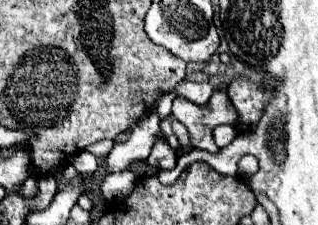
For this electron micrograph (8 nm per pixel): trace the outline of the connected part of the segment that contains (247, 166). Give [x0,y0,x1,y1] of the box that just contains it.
[239,155,257,177]

